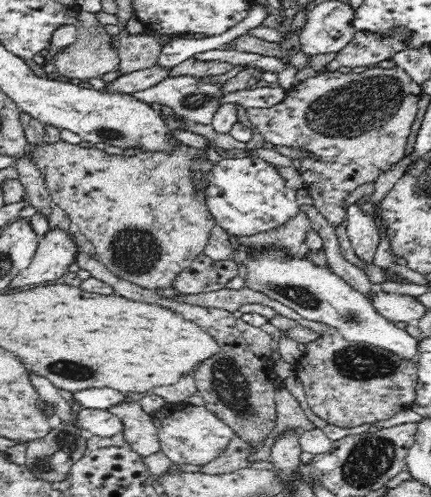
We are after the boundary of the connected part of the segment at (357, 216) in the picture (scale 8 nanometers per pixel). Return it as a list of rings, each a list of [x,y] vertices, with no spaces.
[[[351,204],[346,209],[347,235],[355,255],[371,265],[379,245],[379,232],[374,216],[363,211],[361,205]]]

